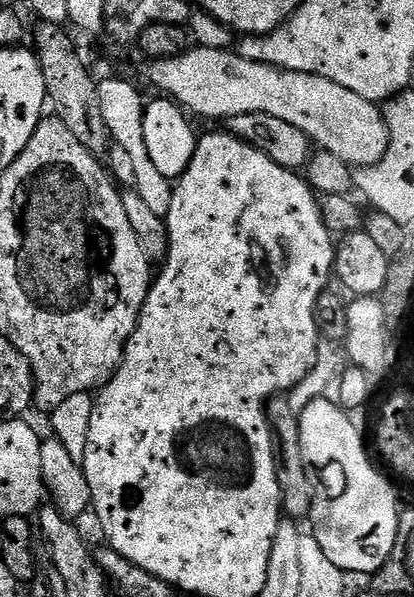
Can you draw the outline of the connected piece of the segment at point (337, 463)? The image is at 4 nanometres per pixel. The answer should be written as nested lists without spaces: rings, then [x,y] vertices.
[[[323,396],[312,400],[298,416],[300,428],[300,452],[304,456],[306,471],[310,477],[310,517],[314,539],[324,548],[324,556],[344,572],[373,576],[392,556],[392,548],[398,535],[398,498],[390,487],[390,482],[370,463],[362,434],[354,427],[349,413],[337,401]]]

